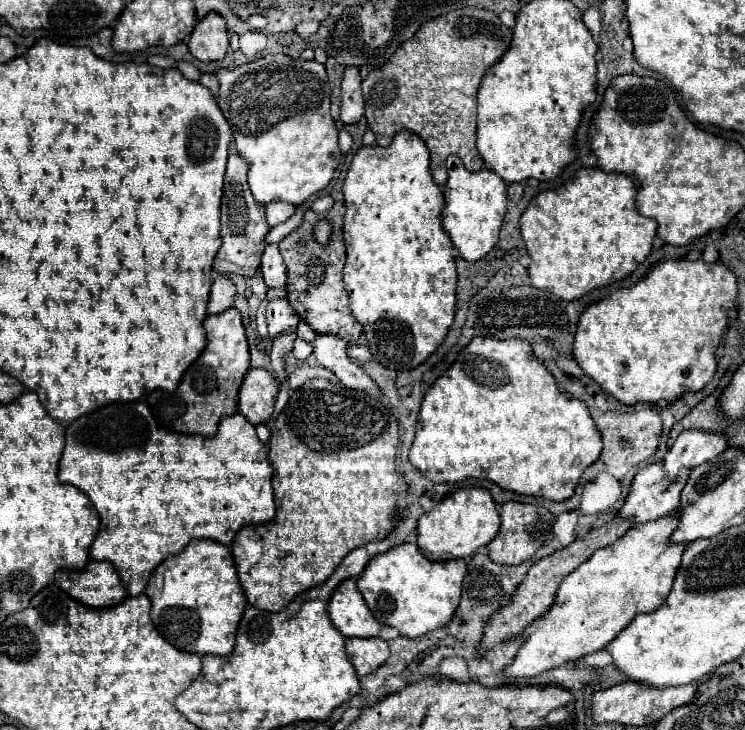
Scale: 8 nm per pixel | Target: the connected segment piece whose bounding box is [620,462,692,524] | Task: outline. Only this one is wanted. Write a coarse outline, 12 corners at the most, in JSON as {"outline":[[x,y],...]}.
{"outline":[[662,462],[642,468],[620,514],[634,524],[676,510],[690,472],[668,480]]}

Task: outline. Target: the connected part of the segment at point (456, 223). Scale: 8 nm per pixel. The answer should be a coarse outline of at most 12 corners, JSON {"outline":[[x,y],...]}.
{"outline":[[448,156],[442,224],[460,256],[484,258],[508,204],[496,172]]}

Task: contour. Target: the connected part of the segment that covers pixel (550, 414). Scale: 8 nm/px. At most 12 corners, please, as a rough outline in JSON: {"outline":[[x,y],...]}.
{"outline":[[472,340],[410,462],[568,500],[602,454],[526,340]]}

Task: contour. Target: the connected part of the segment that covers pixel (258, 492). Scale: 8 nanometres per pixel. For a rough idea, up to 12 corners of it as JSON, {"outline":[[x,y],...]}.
{"outline":[[144,402],[66,424],[58,478],[130,596],[190,540],[274,518],[254,424],[160,428]]}

